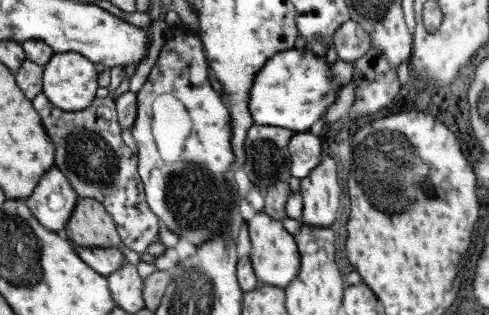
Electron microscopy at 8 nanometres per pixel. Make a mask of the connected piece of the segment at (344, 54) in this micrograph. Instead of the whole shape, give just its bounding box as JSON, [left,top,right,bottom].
[331,19,371,62]

